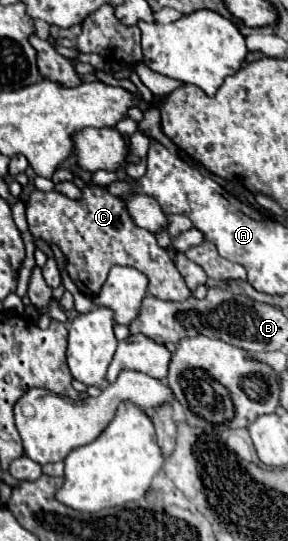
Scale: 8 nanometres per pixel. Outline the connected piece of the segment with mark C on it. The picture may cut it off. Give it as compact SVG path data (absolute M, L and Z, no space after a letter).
M73 177L73 181L81 189L81 199L35 189L27 201L27 223L35 239L53 241L61 247L69 261L69 277L83 295L95 297L101 291L109 269L113 265L127 265L149 277L151 295L165 301L183 301L191 297L191 291L169 253L157 245L151 231L141 229L131 221L125 203L119 197L107 193L107 189L85 183L81 177Z

